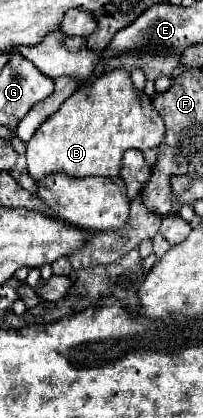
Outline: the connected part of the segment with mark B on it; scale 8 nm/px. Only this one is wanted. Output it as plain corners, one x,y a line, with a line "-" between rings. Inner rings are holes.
115,69
111,73
101,75
89,85
79,87
67,101
59,107
57,113
53,113
43,125
35,131
35,135
27,143
27,173
41,181
55,173
65,173
69,177
119,177
123,153
127,149
151,149
159,147
165,141
165,123
161,113
153,107
153,101
139,93
129,77
129,71

